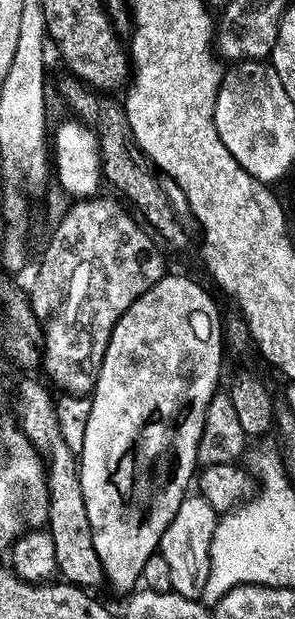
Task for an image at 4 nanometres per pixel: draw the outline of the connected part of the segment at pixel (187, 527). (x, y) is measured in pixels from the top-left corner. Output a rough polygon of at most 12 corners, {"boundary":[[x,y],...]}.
{"boundary":[[192,492],[158,553],[172,590],[199,599],[212,577],[215,508]]}

